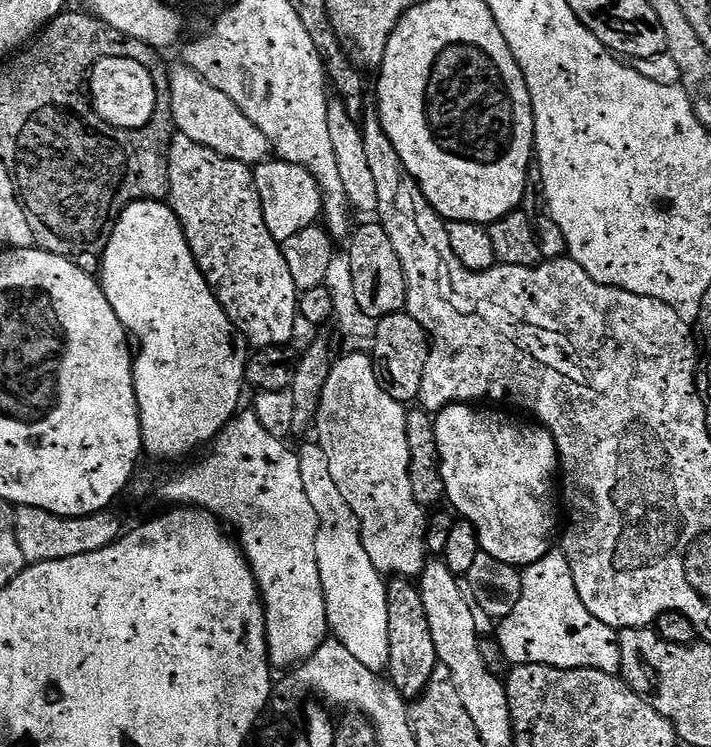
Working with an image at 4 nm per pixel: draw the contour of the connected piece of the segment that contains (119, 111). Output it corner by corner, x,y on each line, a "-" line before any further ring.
104,56
93,64
86,81
92,109
115,128
141,128
152,121
156,109
156,91
152,70
125,56

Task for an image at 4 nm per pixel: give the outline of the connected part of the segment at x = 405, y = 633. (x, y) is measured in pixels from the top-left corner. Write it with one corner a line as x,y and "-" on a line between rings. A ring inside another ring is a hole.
392,578
387,581
386,614
390,638
390,662
386,669
387,679
412,702
422,695
437,666
434,638
430,634
430,618
426,618
426,606
422,606
419,587
408,578

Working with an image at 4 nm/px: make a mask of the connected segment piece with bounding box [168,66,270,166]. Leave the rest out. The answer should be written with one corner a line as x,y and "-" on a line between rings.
173,67
168,74
172,117
177,133
194,138
194,142
241,164
255,166
269,159
270,145
262,130
258,130
258,126
254,126
254,122
250,122
250,118
246,118
246,114
242,114
226,94
222,94
222,90
214,90
214,86
210,86
210,82
203,80
193,68
179,67

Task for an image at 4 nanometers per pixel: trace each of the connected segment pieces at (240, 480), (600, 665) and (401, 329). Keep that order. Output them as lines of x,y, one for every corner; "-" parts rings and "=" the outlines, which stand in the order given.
255,411
243,412
233,416
231,422
220,431
211,445
212,453
205,460
198,461
193,468
186,469
181,476
166,481
160,488
160,496
165,500
165,505
200,508
227,525
233,533
240,532
240,551
248,560
264,602
268,662
273,669
292,670
305,664
314,650
318,650
318,646
322,646
322,642
330,636
316,558
318,514
314,514
314,506
310,506
306,490
302,490
297,453
293,449
291,452
285,441
269,434
262,422
258,422
=
550,550
533,564
523,569
521,578
521,598
513,612
501,619
498,639
502,646
502,654
509,665
545,664
555,668
589,668
602,670
611,676
620,671
620,642
617,629
606,626
606,622
598,622
586,606
582,606
582,598
578,598
578,590
574,586
574,574
570,574
570,562
566,562
563,551
=
407,311
395,312
389,316
383,316
379,320
377,338
374,340
370,353
374,374
378,378
382,390
386,390
386,394
390,394
390,398
394,398
399,404
411,405
411,400
415,401
419,397
429,347
428,331
413,316
409,316

